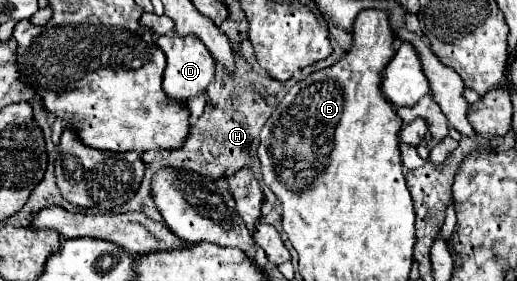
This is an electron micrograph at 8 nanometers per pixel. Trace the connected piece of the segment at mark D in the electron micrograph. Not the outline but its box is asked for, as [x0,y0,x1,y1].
[157,33,215,101]

